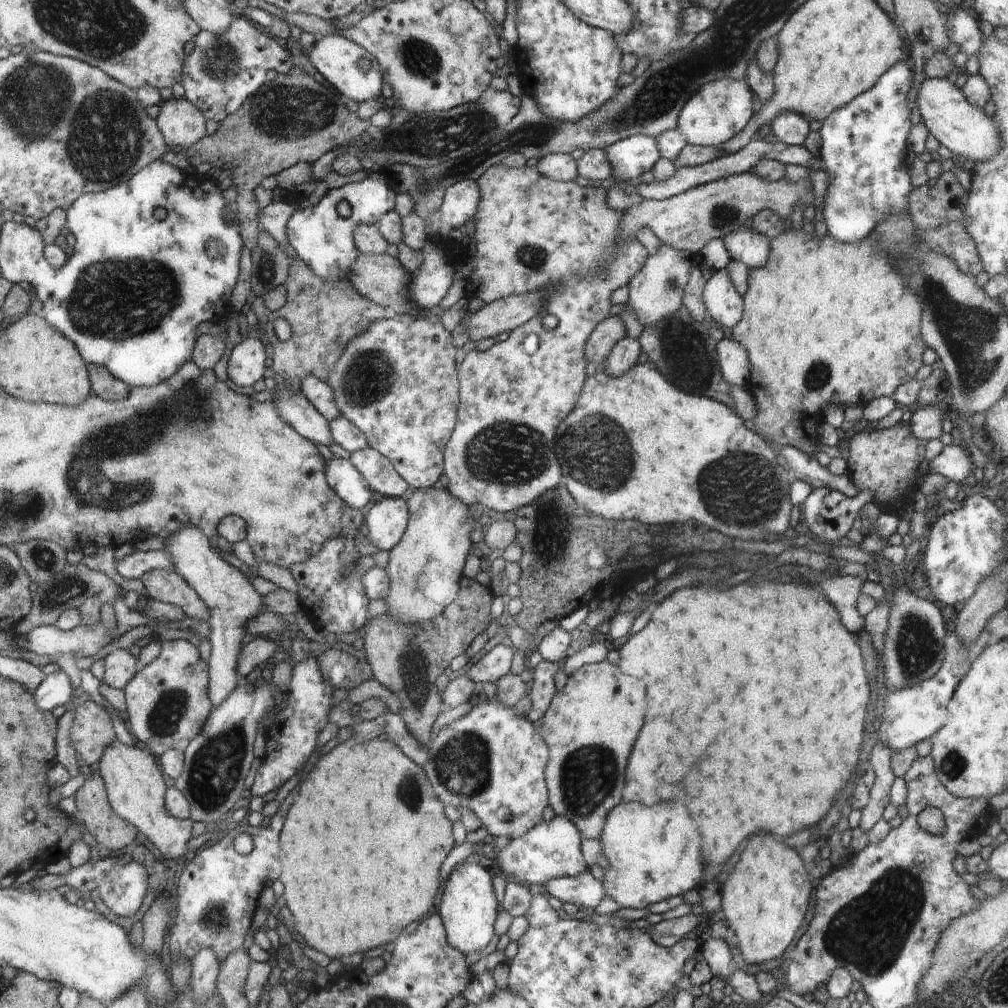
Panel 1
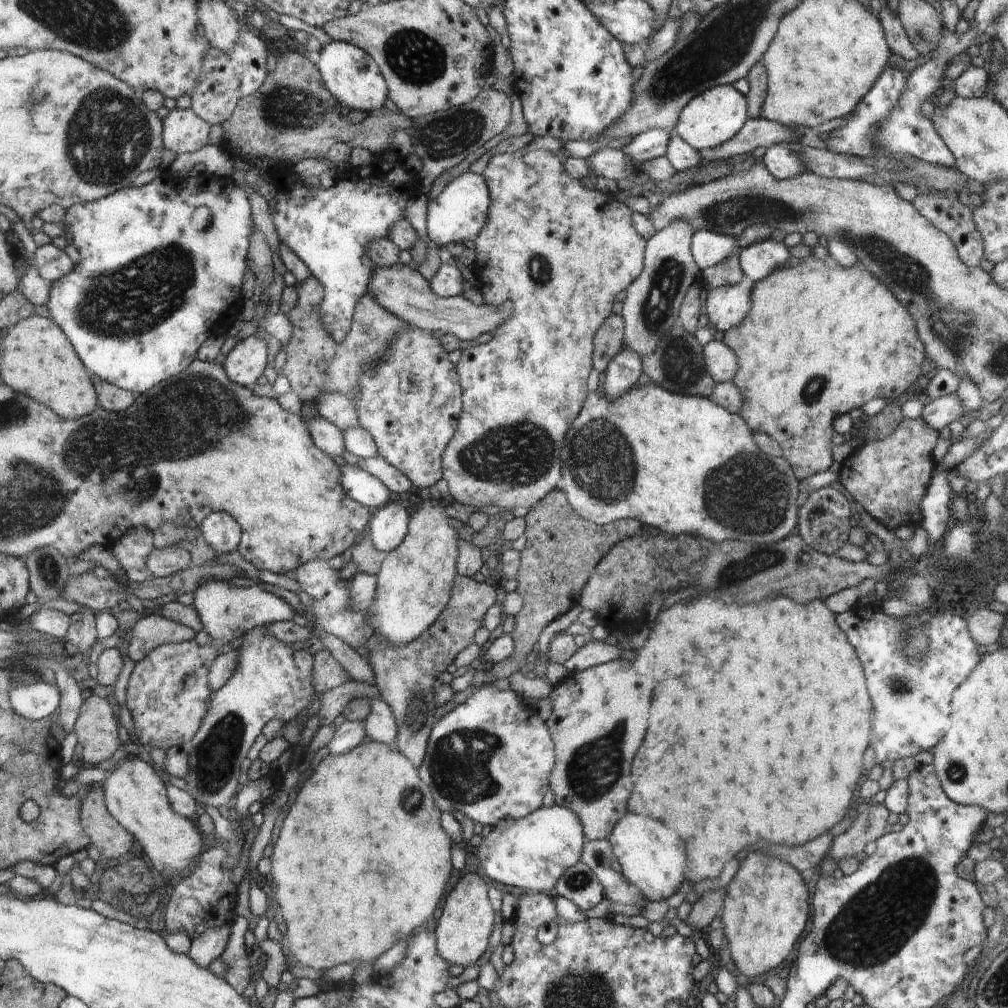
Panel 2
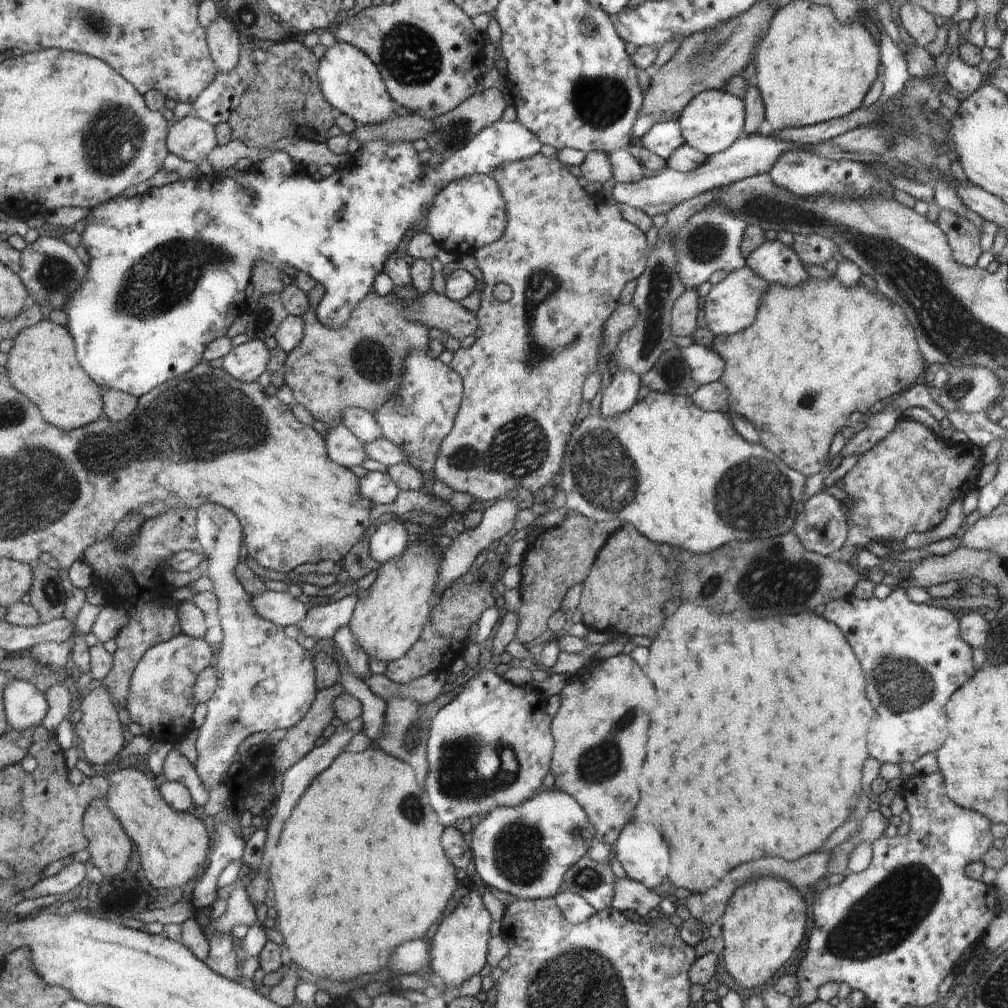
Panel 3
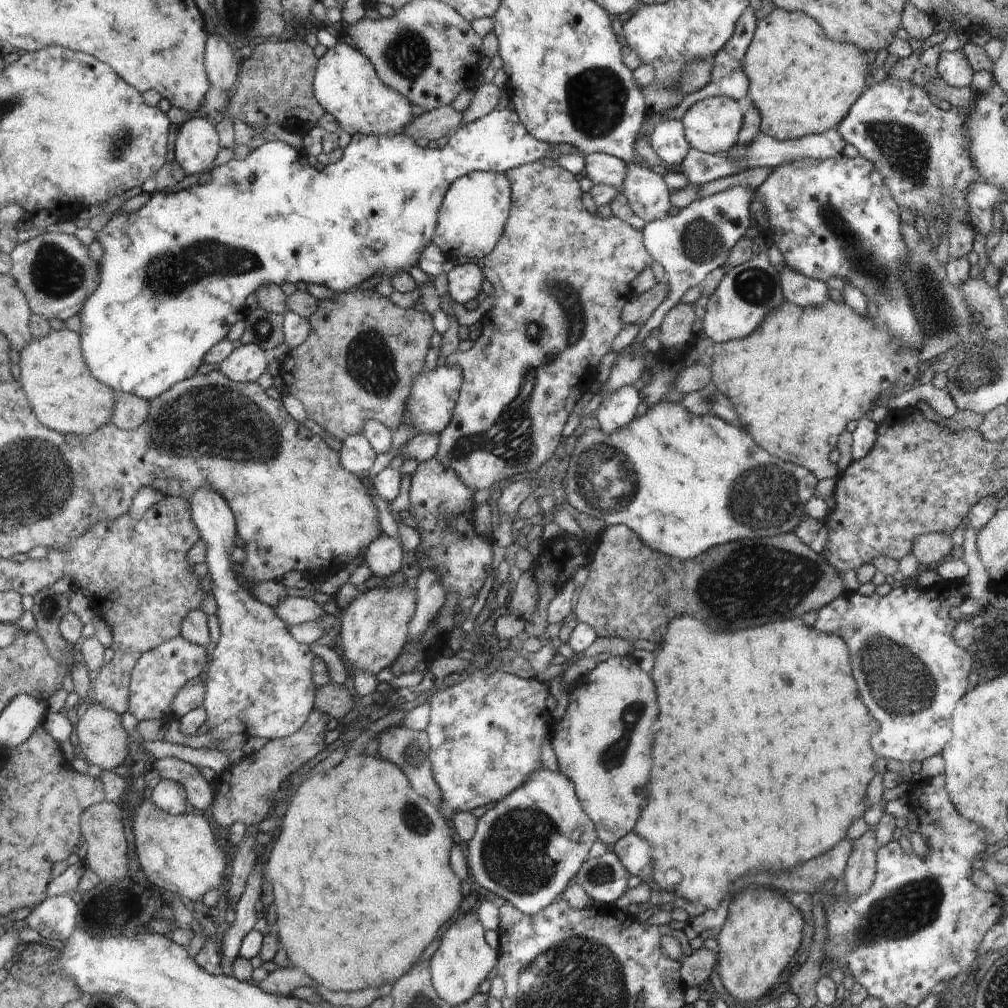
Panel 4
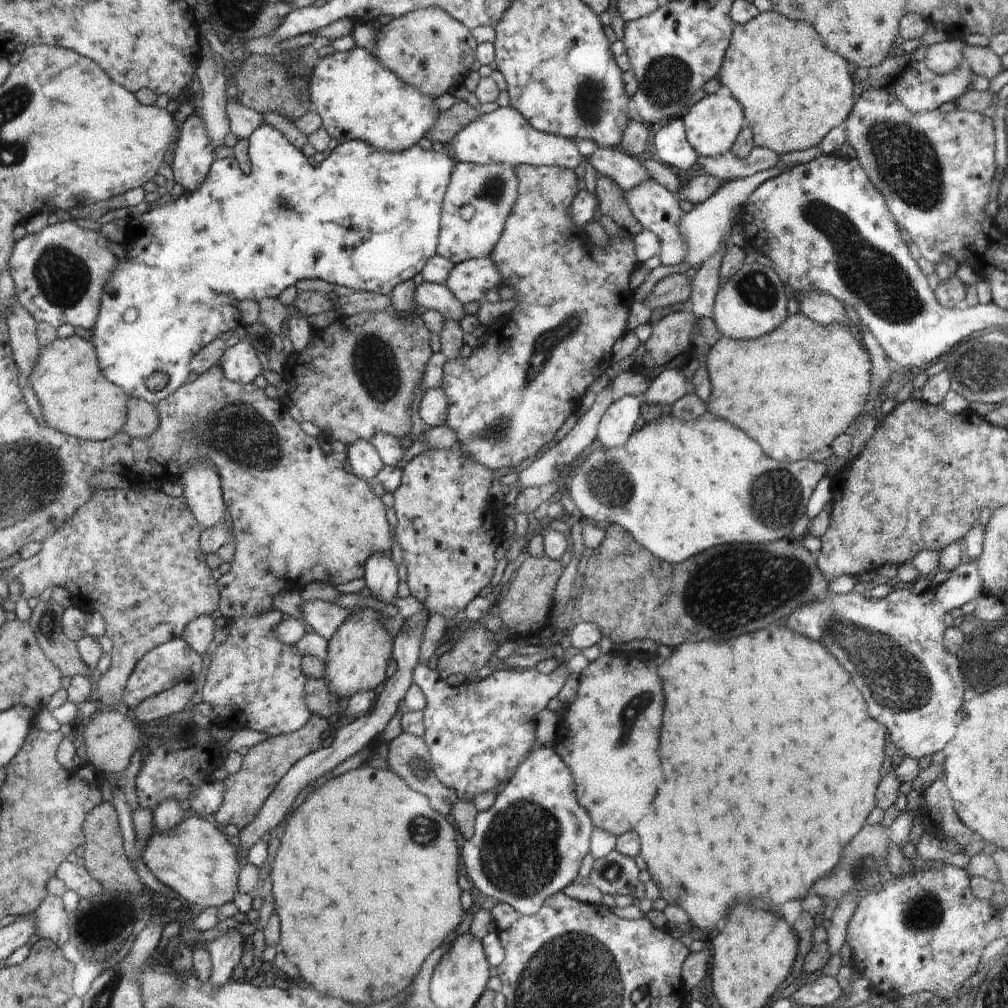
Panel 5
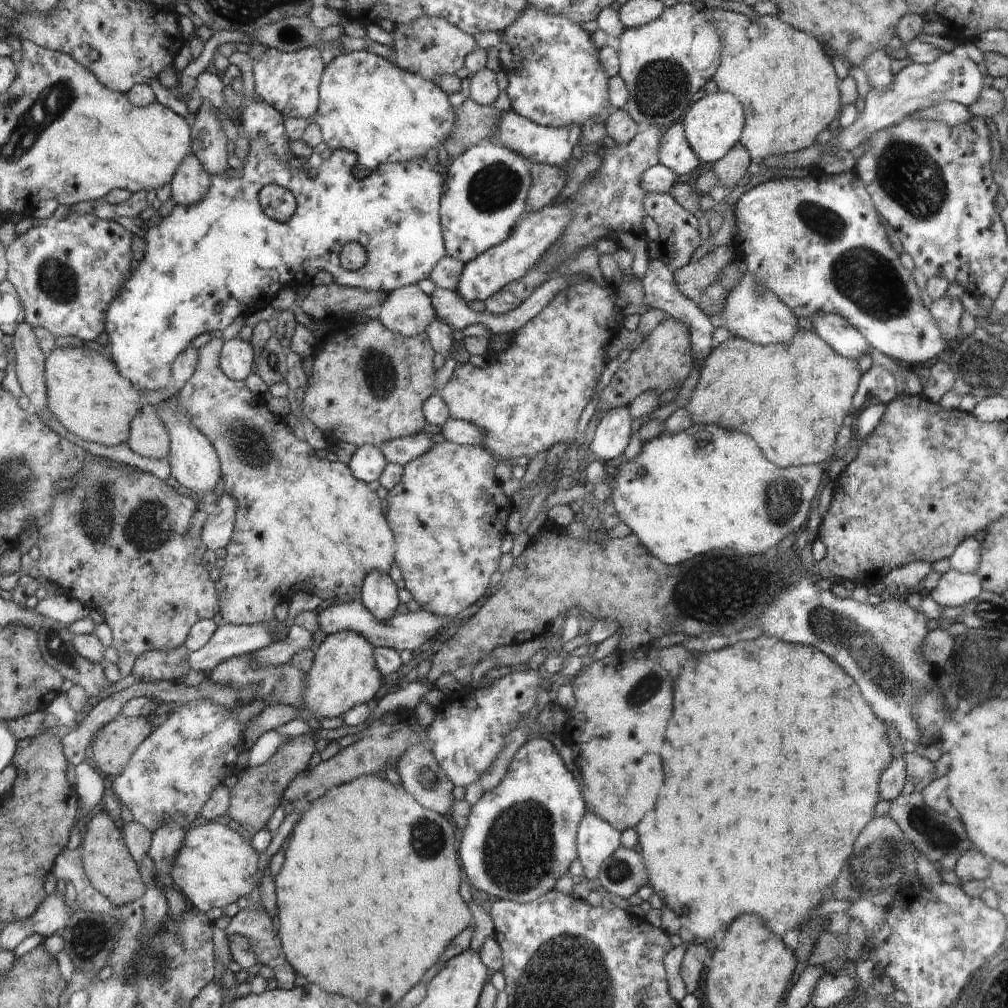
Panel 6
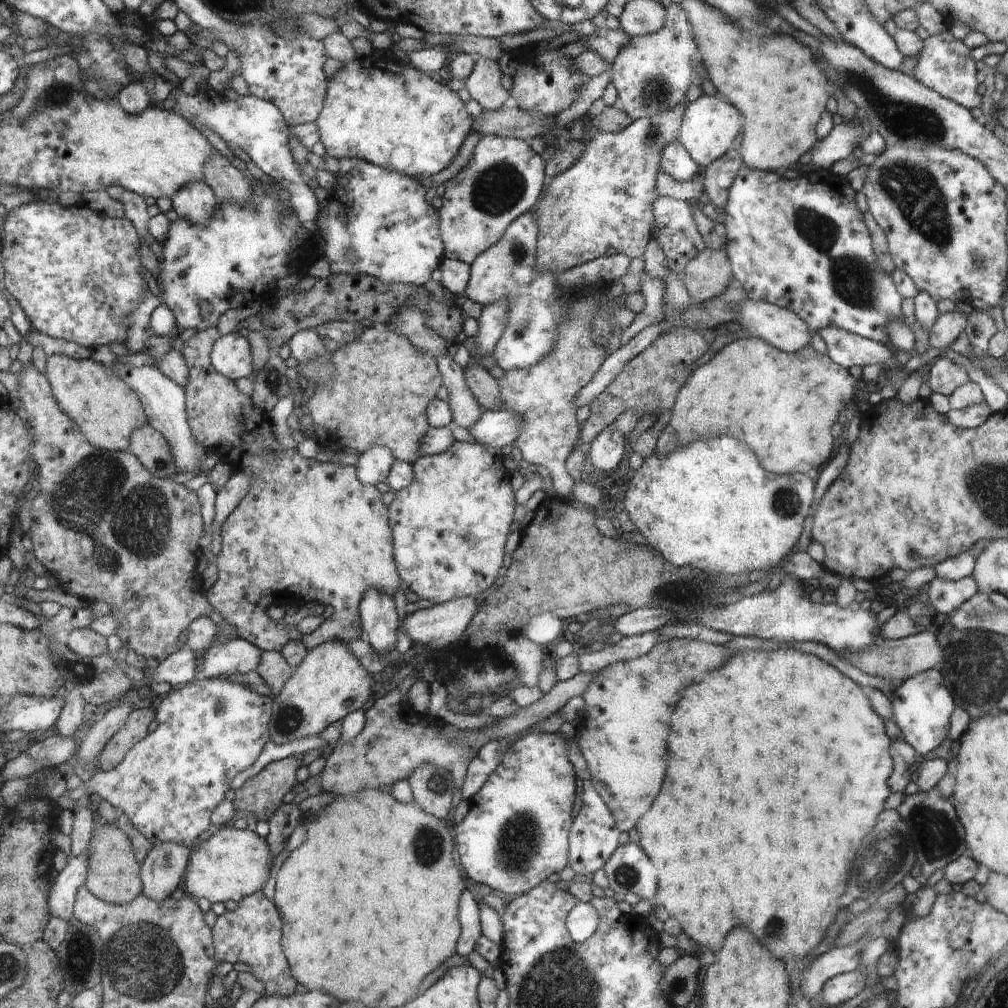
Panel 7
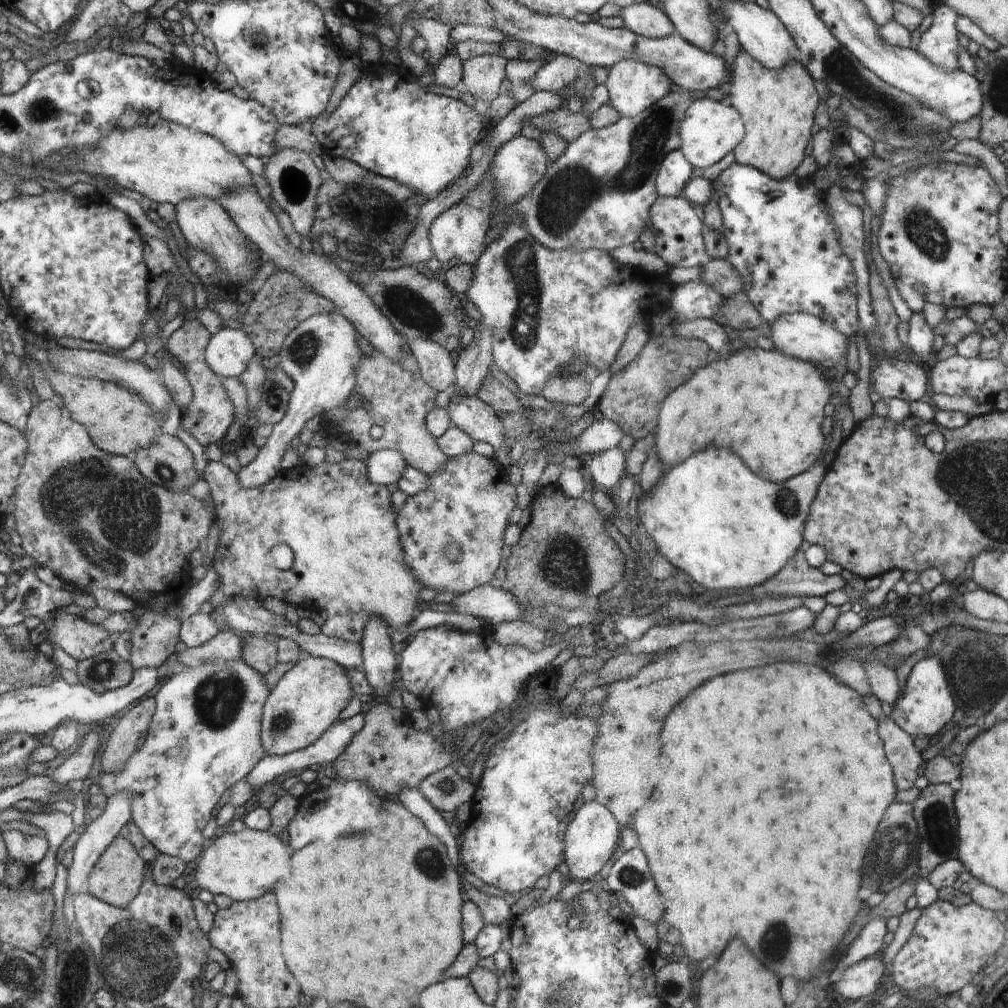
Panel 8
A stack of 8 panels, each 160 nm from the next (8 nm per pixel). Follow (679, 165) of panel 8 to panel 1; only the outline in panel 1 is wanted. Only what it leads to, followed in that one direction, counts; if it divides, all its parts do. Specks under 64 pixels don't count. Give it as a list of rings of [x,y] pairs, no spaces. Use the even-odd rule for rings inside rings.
[[[632,135],[605,149],[614,171],[612,176],[622,185],[654,168],[661,157],[655,137],[648,135]]]

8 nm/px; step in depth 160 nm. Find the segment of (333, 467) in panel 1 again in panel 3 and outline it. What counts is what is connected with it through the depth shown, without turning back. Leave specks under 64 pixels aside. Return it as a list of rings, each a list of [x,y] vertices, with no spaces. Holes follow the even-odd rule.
[[[368,471],[360,478],[359,493],[372,501],[373,505],[392,504],[399,492],[399,488],[392,482],[388,473]]]

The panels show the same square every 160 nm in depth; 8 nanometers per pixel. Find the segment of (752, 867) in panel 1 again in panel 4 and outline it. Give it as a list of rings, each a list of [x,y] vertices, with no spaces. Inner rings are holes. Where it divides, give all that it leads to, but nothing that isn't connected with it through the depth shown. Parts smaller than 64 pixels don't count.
[[[744,890],[736,894],[730,902],[724,928],[716,937],[720,945],[719,975],[728,992],[742,1002],[761,1003],[800,948],[803,928],[803,916],[778,892]]]

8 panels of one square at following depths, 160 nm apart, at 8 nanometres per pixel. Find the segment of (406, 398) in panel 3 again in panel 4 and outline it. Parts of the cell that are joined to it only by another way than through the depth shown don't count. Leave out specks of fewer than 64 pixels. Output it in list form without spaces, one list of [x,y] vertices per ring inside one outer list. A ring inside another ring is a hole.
[[[436,366],[424,369],[416,376],[411,397],[408,399],[408,410],[405,420],[412,422],[416,432],[439,435],[450,422],[456,406],[459,390],[462,388],[463,374],[459,366]]]

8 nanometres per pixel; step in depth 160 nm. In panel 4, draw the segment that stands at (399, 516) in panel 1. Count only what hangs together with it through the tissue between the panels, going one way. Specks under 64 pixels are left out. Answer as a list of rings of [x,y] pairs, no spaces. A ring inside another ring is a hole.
[[[380,533],[380,536],[368,545],[365,561],[375,576],[390,576],[400,570],[402,551],[399,538]]]

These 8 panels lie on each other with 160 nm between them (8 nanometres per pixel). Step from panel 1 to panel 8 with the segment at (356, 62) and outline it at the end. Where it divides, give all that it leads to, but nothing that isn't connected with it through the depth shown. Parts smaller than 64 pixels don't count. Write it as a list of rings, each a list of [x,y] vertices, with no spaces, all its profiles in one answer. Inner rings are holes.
[[[379,62],[363,67],[359,79],[336,109],[330,114],[320,114],[308,125],[314,139],[320,145],[329,146],[332,156],[355,162],[365,171],[405,184],[414,194],[436,196],[467,171],[472,147],[480,140],[486,140],[486,128],[482,116],[464,101],[420,92],[414,88],[414,81],[418,78],[408,68],[390,70]]]

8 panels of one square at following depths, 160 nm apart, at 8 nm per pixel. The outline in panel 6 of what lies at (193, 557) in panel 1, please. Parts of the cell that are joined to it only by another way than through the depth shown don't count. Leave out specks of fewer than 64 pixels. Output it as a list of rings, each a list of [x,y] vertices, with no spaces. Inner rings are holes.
[[[358,600],[332,604],[317,613],[317,620],[319,630],[324,632],[326,636],[338,631],[356,631],[368,638],[373,645],[388,647],[405,655],[421,647],[429,638],[436,636],[438,631],[442,632],[449,627],[449,624],[450,627],[453,624],[453,619],[444,619],[422,608],[416,612],[396,613],[388,620],[381,621]]]

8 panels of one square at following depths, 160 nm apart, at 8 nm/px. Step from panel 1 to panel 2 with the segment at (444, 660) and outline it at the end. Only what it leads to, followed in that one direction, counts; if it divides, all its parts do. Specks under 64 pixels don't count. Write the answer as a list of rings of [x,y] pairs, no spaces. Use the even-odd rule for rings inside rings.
[[[456,576],[449,604],[441,616],[414,641],[391,645],[380,636],[369,634],[368,662],[375,671],[375,684],[381,699],[391,708],[397,726],[396,750],[411,759],[418,768],[427,756],[431,730],[438,720],[434,716],[435,689],[438,675],[454,662],[456,655],[474,642],[477,631],[484,626],[484,614],[498,602],[496,590],[490,584],[479,583],[474,577]]]

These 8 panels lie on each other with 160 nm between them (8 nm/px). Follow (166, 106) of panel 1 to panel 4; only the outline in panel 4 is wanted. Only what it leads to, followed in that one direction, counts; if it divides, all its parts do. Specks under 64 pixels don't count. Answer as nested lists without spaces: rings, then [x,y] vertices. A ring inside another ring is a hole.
[[[206,117],[181,124],[174,142],[175,162],[186,174],[204,174],[221,150],[215,125]]]

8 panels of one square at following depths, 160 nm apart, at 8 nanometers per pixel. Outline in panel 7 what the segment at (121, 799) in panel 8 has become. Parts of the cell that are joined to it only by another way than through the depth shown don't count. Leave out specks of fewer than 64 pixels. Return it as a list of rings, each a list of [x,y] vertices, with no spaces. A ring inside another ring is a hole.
[[[88,851],[75,857],[70,856],[67,859],[66,867],[54,878],[46,901],[50,919],[58,916],[58,918],[70,922],[74,917],[75,898],[81,886],[85,884],[88,857]]]

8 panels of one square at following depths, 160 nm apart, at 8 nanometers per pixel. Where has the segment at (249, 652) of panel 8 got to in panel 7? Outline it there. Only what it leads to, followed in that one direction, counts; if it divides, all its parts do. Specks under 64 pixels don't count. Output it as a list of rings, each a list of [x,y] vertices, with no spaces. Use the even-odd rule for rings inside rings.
[[[262,651],[256,672],[270,687],[270,697],[274,698],[285,687],[285,682],[295,673],[280,651]]]

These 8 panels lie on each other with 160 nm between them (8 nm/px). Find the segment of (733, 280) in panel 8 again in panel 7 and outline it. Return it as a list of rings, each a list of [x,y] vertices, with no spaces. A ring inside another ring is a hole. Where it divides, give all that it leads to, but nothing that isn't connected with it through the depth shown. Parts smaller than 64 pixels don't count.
[[[726,249],[701,250],[680,275],[687,293],[696,303],[710,300],[725,291],[733,277]]]

